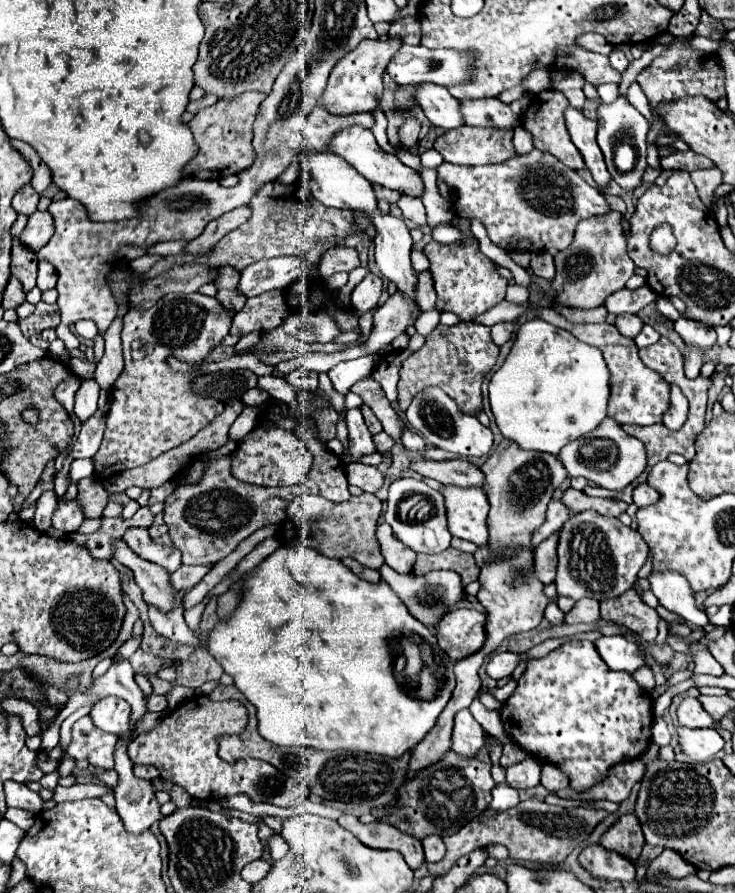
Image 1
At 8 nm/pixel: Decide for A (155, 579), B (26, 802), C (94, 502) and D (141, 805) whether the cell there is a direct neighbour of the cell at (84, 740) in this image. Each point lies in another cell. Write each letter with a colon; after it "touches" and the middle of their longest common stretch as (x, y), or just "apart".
A: apart
B: apart
C: apart
D: touches (114, 751)

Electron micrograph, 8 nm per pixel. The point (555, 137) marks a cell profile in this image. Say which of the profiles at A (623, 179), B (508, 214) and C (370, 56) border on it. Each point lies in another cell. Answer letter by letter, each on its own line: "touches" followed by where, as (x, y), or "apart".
A: apart
B: touches (557, 158)
C: apart

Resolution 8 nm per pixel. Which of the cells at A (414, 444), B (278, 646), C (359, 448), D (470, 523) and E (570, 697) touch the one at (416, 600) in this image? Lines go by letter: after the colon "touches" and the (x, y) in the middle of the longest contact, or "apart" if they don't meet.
A: apart
B: touches (407, 607)
C: apart
D: apart
E: apart

